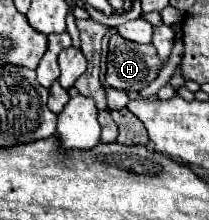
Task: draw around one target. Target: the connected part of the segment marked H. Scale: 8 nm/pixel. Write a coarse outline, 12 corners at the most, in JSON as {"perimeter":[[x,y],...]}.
{"perimeter":[[113,34],[107,84],[143,90],[161,70],[151,44]]}

